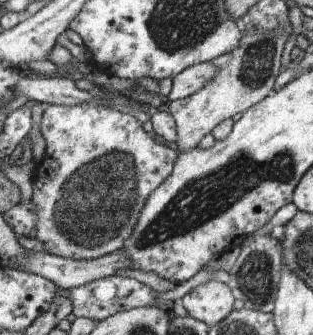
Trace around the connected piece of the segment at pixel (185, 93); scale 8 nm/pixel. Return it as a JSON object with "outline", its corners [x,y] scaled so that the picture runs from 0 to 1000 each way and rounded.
{"outline":[[[674,182],[633,188],[588,209],[553,233],[553,257],[537,281],[537,304],[610,290],[639,275],[658,251],[677,245],[677,233],[696,221],[703,203],[684,197]]]}

